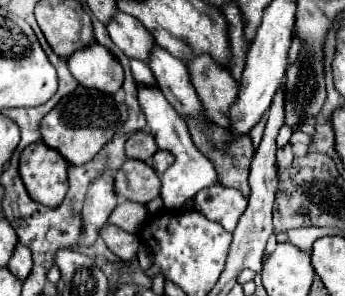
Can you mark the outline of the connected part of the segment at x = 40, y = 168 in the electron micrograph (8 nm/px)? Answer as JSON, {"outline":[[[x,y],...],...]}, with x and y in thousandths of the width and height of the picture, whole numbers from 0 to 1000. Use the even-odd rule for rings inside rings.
{"outline":[[[125,483],[84,490],[55,530],[55,584],[96,679],[148,699],[183,679],[194,652],[194,551],[171,510]]]}

